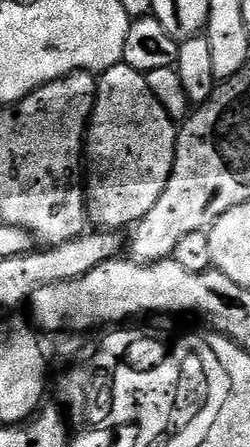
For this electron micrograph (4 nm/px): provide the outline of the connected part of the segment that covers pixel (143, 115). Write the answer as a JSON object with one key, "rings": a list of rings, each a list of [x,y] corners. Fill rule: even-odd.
{"rings":[[[124,62],[114,64],[99,76],[96,85],[96,104],[88,123],[86,136],[86,206],[89,220],[100,229],[122,229],[135,225],[162,197],[166,181],[176,156],[177,124],[162,109],[162,105],[150,93],[147,74],[130,69]]]}

